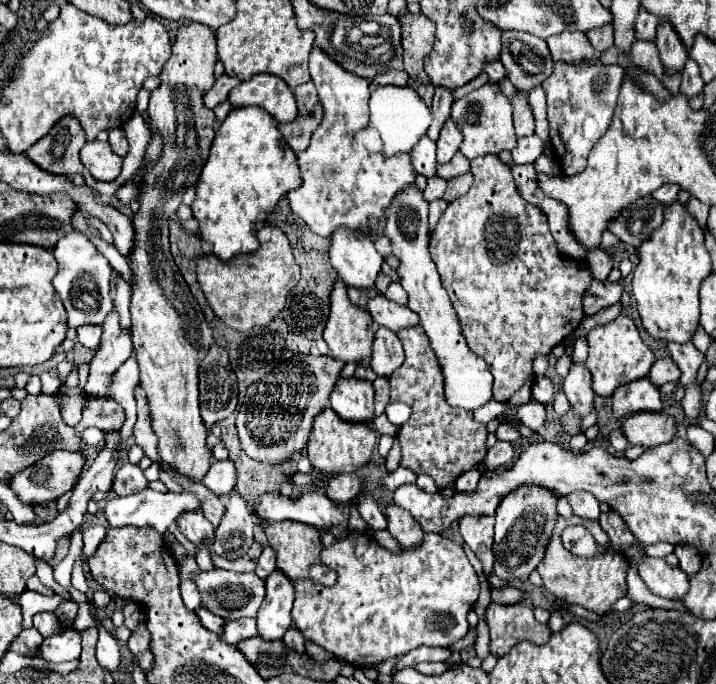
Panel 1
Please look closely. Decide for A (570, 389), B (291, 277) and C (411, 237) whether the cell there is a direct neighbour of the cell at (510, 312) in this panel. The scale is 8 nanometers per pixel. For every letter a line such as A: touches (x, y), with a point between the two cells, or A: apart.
A: apart
B: apart
C: touches (458, 317)

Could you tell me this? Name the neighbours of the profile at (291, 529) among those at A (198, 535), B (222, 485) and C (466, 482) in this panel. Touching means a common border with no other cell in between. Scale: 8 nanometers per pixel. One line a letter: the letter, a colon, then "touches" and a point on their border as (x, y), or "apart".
A: apart
B: apart
C: apart

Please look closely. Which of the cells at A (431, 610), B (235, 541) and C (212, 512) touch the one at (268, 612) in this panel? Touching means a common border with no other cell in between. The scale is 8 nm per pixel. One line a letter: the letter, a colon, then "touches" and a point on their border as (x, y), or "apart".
A: touches (293, 603)
B: apart
C: apart

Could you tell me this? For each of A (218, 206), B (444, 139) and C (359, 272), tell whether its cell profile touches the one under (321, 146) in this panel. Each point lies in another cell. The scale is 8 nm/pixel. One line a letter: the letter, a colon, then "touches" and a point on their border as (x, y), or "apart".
A: touches (300, 174)
B: apart
C: touches (348, 228)

